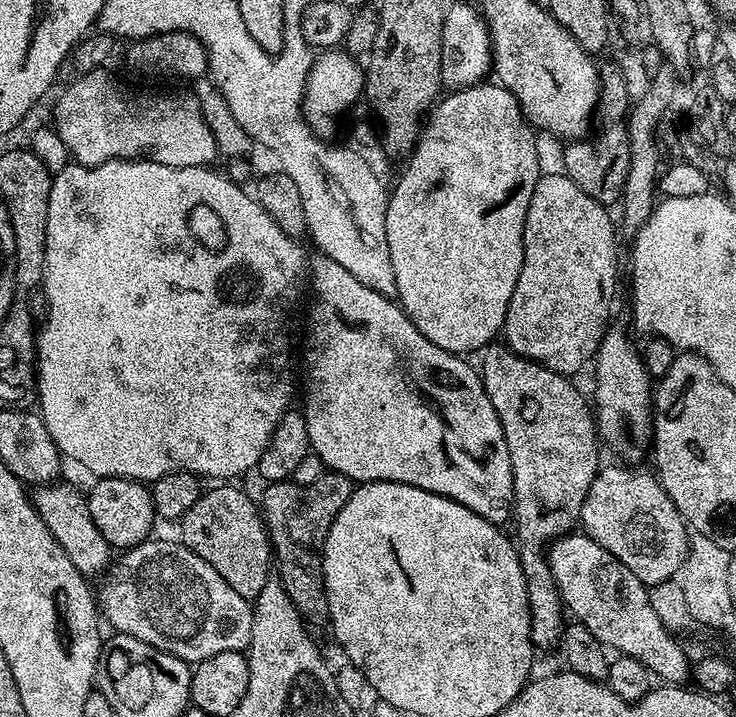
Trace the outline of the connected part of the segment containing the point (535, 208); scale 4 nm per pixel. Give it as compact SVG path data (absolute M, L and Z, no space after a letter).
M559 171L552 172L549 174L541 175L539 182L534 186L534 194L530 194L530 206L526 210L526 222L524 223L524 261L522 262L522 270L518 274L518 286L514 286L514 294L510 298L510 306L506 310L506 318L504 319L504 327L502 329L502 340L507 347L511 348L512 351L517 352L520 356L525 356L527 360L536 360L540 364L545 364L550 370L555 372L562 372L565 374L573 374L579 372L595 357L596 352L599 350L599 344L603 340L604 333L608 331L610 327L610 321L608 319L612 316L612 299L616 296L616 230L618 234L618 228L615 224L612 225L612 216L605 205L600 204L594 198L590 198L590 194L585 194L583 190L578 190L578 186L574 186L574 182L569 176L561 174Z

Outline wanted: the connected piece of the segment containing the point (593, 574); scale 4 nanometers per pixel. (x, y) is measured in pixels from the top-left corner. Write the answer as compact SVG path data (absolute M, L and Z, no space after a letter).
M569 534L552 541L546 552L548 565L558 582L565 609L603 646L621 656L638 658L657 681L680 686L689 679L690 659L677 637L662 624L650 606L648 588L614 554L583 534Z

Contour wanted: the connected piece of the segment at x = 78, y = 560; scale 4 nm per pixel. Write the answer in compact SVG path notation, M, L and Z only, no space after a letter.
M57 482L37 487L31 493L31 502L38 510L42 522L46 522L46 530L50 530L50 534L58 538L58 546L66 550L66 558L70 558L70 562L74 562L74 566L86 578L93 578L92 576L96 575L99 577L109 567L110 545L106 538L102 538L102 530L94 526L94 518L90 518L87 495L83 491L80 493L74 485L64 483Z

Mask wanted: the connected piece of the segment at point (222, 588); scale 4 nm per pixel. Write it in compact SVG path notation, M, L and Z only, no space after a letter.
M149 538L135 547L127 549L117 561L109 567L109 570L103 577L103 584L98 588L97 603L103 616L103 619L113 627L115 633L123 636L130 636L138 639L140 642L145 642L146 645L154 646L155 649L160 649L164 653L170 653L171 656L178 657L189 664L197 664L204 661L206 658L213 657L214 654L245 651L250 642L250 634L253 632L253 613L252 604L242 598L240 594L205 559L200 555L194 554L182 542L168 542L166 540L156 540L157 538Z

